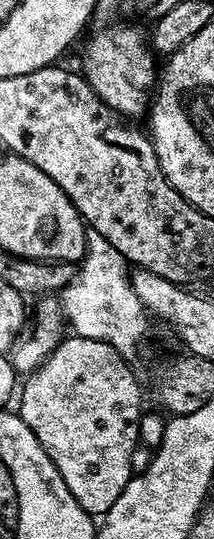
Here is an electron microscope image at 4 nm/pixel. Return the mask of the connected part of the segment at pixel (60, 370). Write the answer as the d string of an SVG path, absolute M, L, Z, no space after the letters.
M68 336L38 369L23 379L18 394L20 419L28 425L30 432L34 432L34 436L38 436L38 444L42 444L54 468L58 468L62 480L66 480L66 488L70 488L74 500L78 500L84 511L93 516L103 516L112 507L134 473L132 453L140 442L142 409L140 382L131 368L130 362L110 345Z

